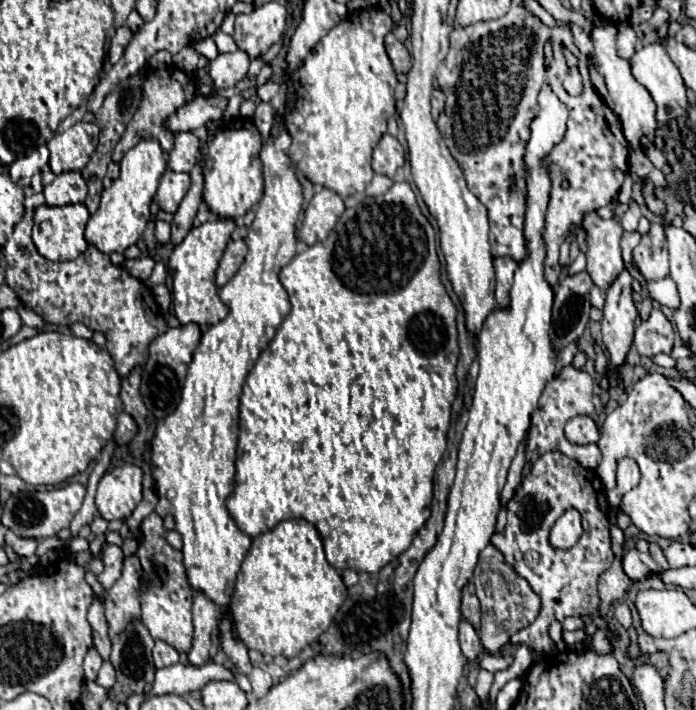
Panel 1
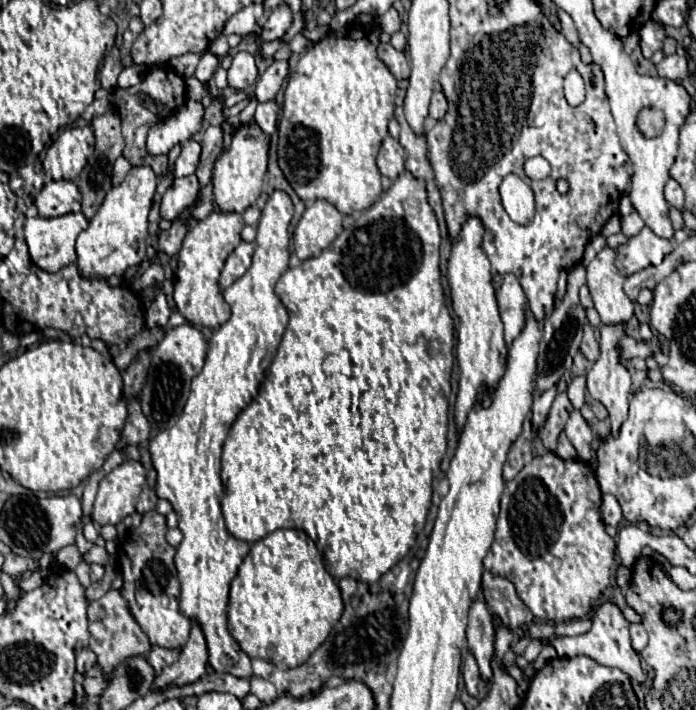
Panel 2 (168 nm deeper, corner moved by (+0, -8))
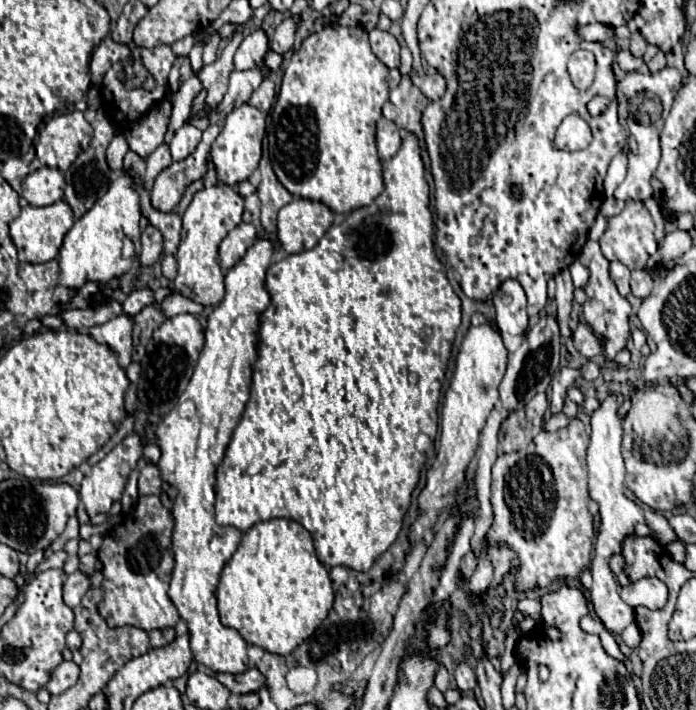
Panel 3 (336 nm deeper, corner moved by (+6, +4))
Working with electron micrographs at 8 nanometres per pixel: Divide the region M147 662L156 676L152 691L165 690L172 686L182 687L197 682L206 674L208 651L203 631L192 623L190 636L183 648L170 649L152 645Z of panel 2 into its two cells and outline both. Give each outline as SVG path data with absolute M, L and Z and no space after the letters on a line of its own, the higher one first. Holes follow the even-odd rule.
M193 622L189 639L183 648L180 648L179 659L156 673L152 691L193 684L206 674L207 664L208 651L205 637L199 625Z
M152 645L147 662L153 667L155 673L161 672L163 668L174 664L179 659L180 649L163 648L162 646Z

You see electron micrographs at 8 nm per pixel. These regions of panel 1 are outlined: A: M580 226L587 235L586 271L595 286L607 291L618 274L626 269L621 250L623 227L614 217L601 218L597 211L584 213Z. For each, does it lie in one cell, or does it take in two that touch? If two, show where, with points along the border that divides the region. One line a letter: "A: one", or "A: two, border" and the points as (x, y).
A: one

